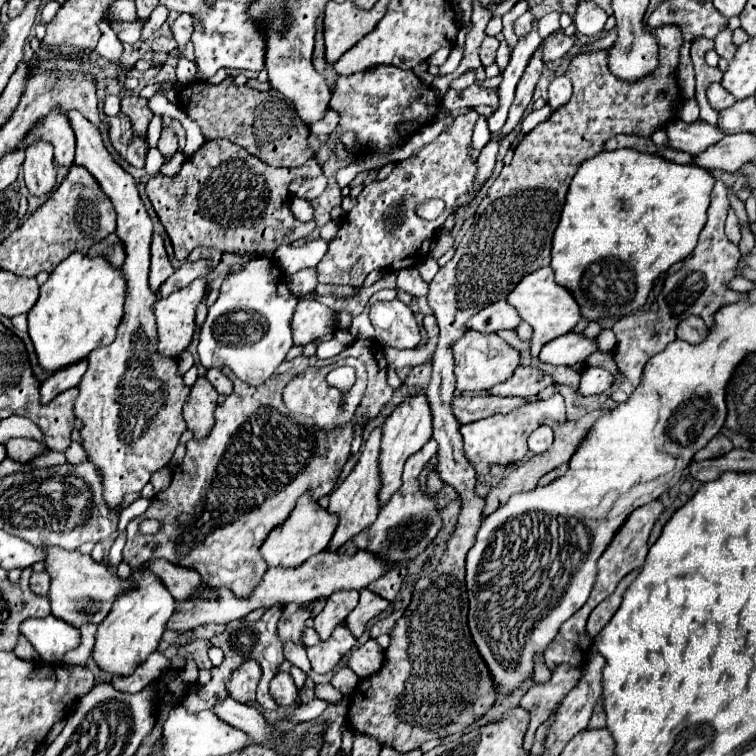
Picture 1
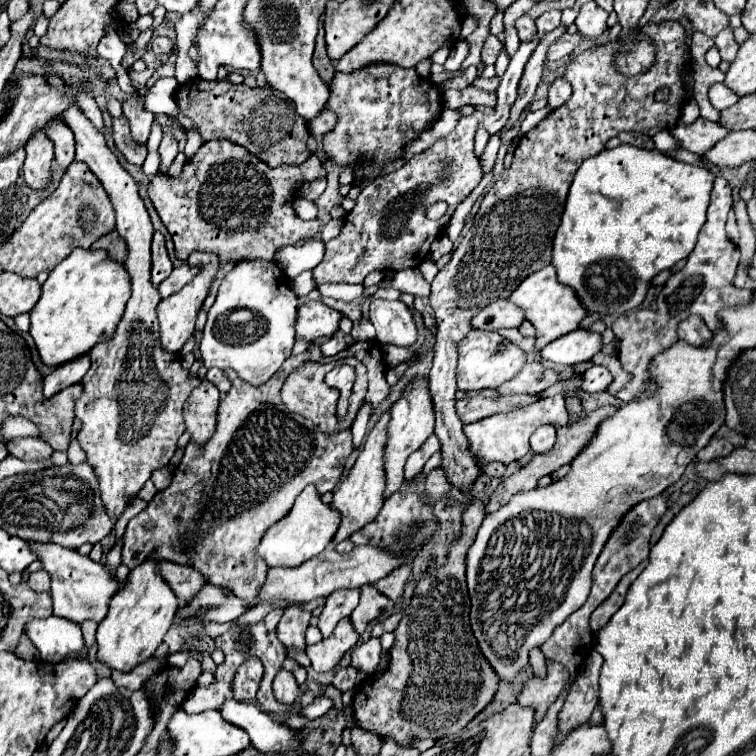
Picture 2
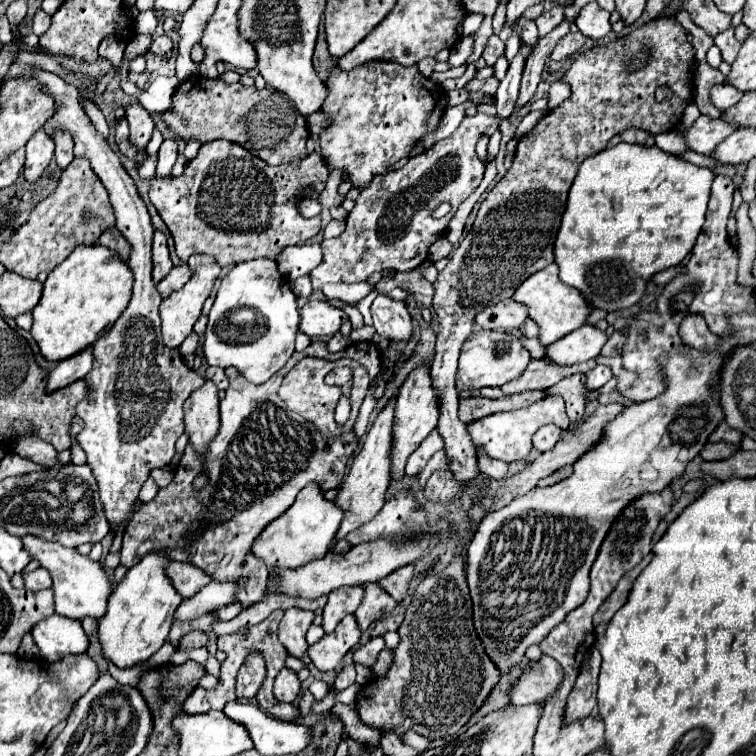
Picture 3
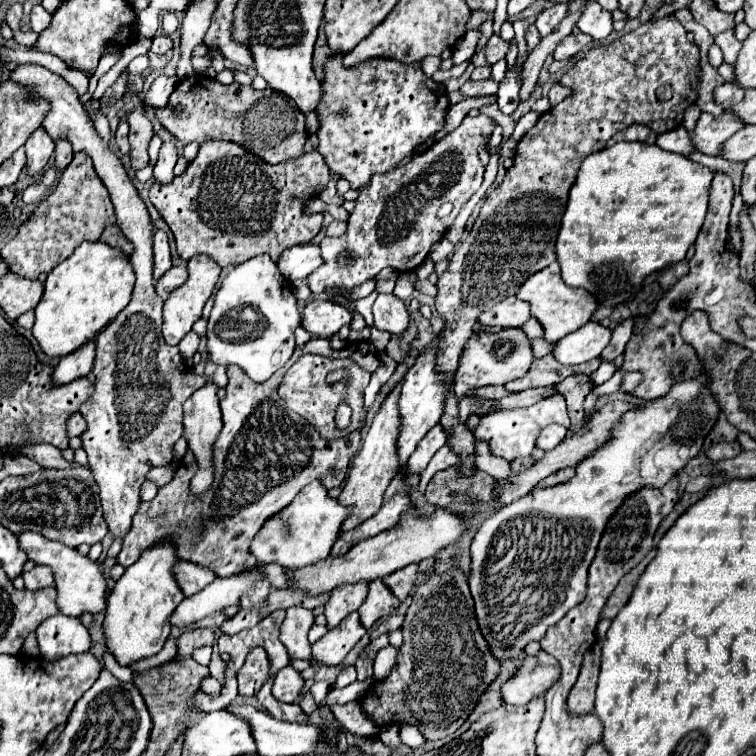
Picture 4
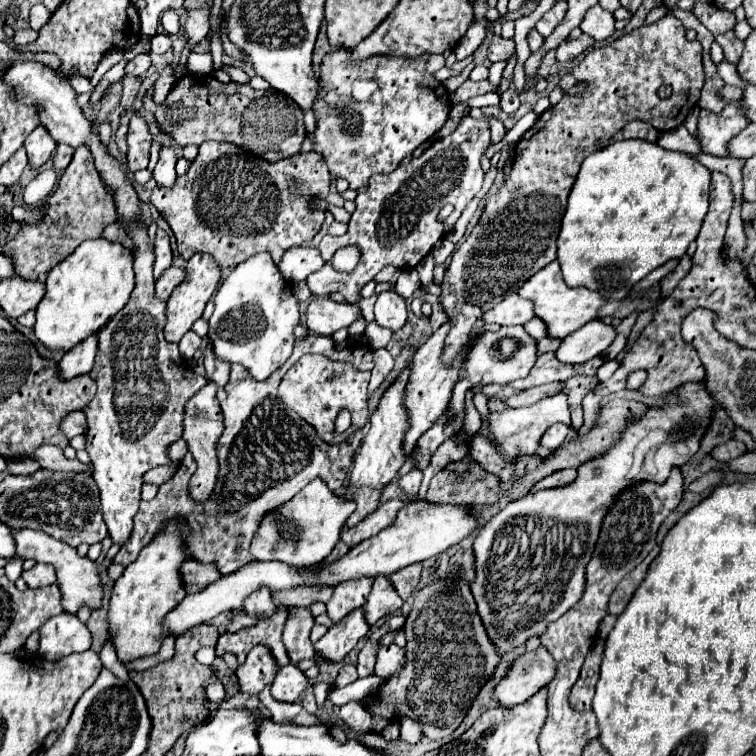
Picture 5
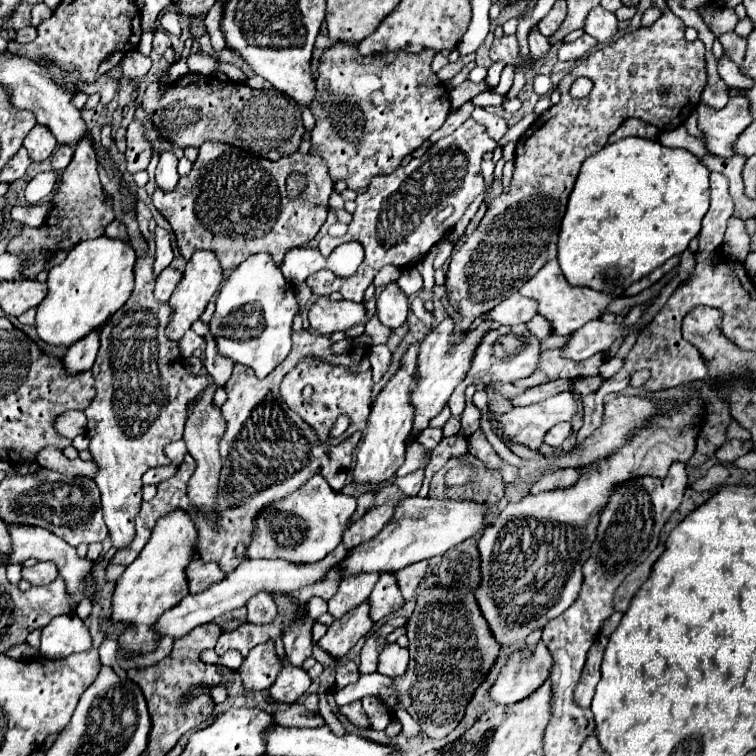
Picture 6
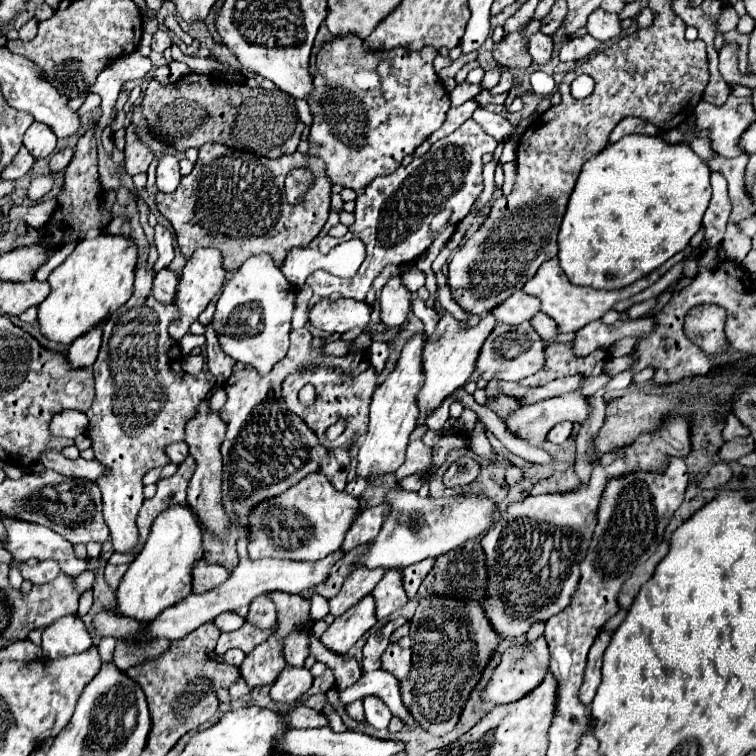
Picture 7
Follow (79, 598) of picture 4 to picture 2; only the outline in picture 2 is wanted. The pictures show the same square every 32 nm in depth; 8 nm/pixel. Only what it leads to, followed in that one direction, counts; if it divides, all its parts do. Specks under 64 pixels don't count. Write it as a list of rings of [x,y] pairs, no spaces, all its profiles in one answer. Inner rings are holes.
[[[30,544],[30,546],[32,548],[44,548],[40,560],[42,560],[44,570],[52,578],[50,596],[52,596],[54,614],[60,618],[66,618],[74,624],[82,624],[84,620],[102,622],[106,612],[108,612],[110,598],[122,586],[116,578],[112,578],[110,570],[104,564],[94,562],[88,556],[82,556],[82,554],[72,552],[68,548],[56,548],[54,544]]]

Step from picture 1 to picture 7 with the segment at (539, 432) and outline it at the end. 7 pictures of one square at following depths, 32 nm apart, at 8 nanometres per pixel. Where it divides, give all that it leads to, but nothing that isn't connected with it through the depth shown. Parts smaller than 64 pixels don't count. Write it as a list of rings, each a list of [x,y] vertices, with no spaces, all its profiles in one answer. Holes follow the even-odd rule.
[[[568,422],[568,424],[556,424],[556,426],[548,432],[546,440],[552,442],[552,444],[564,444],[564,442],[568,440],[570,432],[572,432],[572,424],[570,424],[570,422]]]

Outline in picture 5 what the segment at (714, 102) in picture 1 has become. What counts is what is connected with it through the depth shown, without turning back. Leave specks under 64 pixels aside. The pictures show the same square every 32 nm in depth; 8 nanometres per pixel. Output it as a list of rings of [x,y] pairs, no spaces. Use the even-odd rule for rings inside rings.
[[[724,84],[724,86],[720,88],[718,96],[720,96],[722,100],[726,100],[726,104],[730,104],[730,102],[738,102],[738,100],[742,100],[744,90],[738,88],[738,86],[728,86],[728,84]]]

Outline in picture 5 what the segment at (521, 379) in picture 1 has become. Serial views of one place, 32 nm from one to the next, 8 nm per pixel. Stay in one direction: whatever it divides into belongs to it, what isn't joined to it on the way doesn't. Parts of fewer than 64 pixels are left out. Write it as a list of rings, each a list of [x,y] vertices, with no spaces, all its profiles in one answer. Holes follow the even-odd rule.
[[[548,352],[536,360],[534,368],[530,370],[530,374],[526,378],[514,380],[508,386],[516,388],[516,390],[526,390],[526,388],[534,388],[534,386],[550,384],[550,382],[562,382],[562,380],[576,376],[576,374],[594,376],[602,362],[604,362],[604,358],[596,356],[584,364],[560,364],[560,360],[556,360],[556,354]]]

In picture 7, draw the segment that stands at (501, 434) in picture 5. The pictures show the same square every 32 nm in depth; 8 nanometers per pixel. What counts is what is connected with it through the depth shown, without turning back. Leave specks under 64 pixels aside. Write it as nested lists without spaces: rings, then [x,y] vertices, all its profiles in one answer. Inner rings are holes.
[[[566,392],[530,406],[516,408],[504,418],[504,422],[514,436],[538,446],[544,442],[546,432],[550,432],[550,428],[554,428],[558,422],[584,422],[586,416],[586,398],[580,396],[580,392]]]

